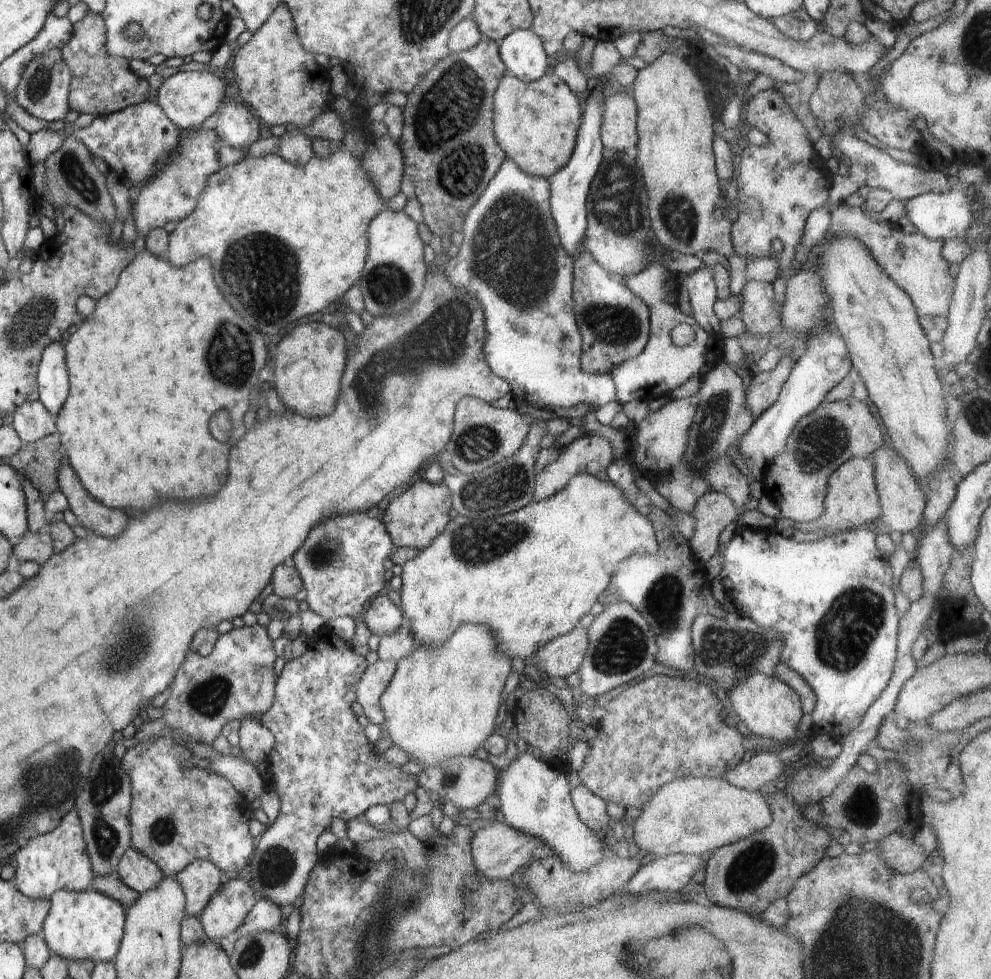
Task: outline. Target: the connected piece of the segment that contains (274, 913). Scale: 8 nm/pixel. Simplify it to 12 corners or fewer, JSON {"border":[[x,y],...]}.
{"border":[[258,898],[235,935],[284,930],[280,908]]}

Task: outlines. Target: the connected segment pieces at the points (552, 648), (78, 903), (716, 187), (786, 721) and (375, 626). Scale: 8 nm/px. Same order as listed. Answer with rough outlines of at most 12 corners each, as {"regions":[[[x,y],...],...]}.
{"regions":[[[588,630],[550,640],[536,652],[544,681],[578,672]],[[97,890],[49,900],[43,933],[70,960],[113,962],[126,909]],[[685,58],[638,71],[633,157],[666,252],[738,255],[715,113]],[[750,674],[728,692],[750,732],[785,747],[803,715],[778,677]],[[388,595],[364,612],[372,635],[396,634],[406,620]]]}

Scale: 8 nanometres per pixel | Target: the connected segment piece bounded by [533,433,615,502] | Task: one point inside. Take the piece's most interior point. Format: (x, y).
(592, 454)

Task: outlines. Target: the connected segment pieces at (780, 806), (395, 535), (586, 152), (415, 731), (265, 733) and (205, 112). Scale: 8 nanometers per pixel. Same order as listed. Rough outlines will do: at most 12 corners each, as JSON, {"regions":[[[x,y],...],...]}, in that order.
{"regions":[[[786,790],[769,829],[718,848],[713,904],[760,916],[833,844]],[[416,478],[381,520],[396,548],[419,551],[453,514],[444,482]],[[594,89],[574,152],[549,180],[564,252],[574,258],[587,228],[586,199],[600,168],[604,100]],[[484,624],[397,662],[380,706],[424,769],[475,756],[510,656]],[[241,720],[242,758],[254,767],[267,760],[274,736],[257,720]],[[183,71],[155,98],[172,124],[210,125],[226,100],[224,74]]]}

